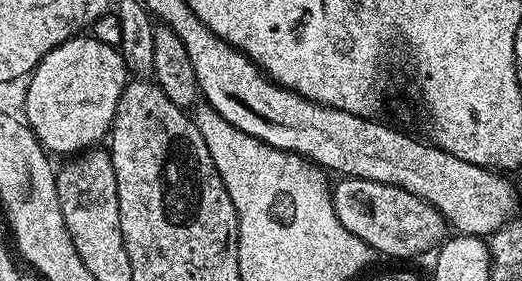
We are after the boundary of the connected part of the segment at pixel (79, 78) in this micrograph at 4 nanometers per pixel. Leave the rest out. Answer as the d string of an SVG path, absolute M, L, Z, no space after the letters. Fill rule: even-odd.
M75 36L49 50L30 75L24 121L38 137L43 150L54 156L77 156L97 147L101 143L98 141L101 138L103 141L109 135L110 128L114 125L116 104L120 104L120 96L127 81L126 62L115 47L100 44L100 40L93 36Z

